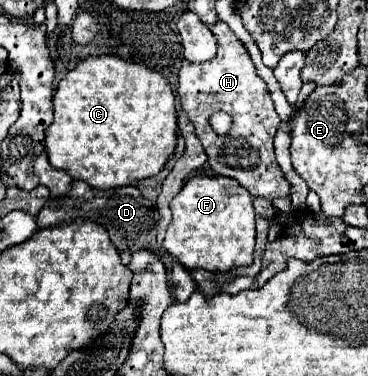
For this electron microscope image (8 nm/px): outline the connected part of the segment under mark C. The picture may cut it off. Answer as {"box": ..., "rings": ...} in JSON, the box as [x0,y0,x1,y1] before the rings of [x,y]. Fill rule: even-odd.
{"box":[45,56,177,190],"rings":[[[87,56],[63,76],[53,96],[55,120],[45,130],[45,150],[57,170],[65,170],[73,180],[85,180],[97,190],[137,184],[161,172],[177,144],[177,110],[169,82],[143,64],[133,64],[117,56]]]}

